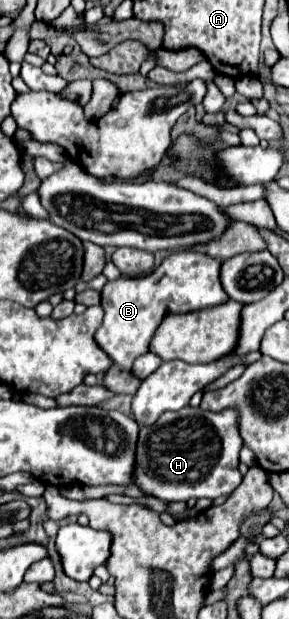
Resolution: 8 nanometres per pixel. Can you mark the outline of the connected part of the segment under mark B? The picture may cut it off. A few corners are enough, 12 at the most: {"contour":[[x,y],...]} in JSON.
{"contour":[[176,251],[102,289],[94,339],[120,369],[168,313],[228,301],[220,259]]}

